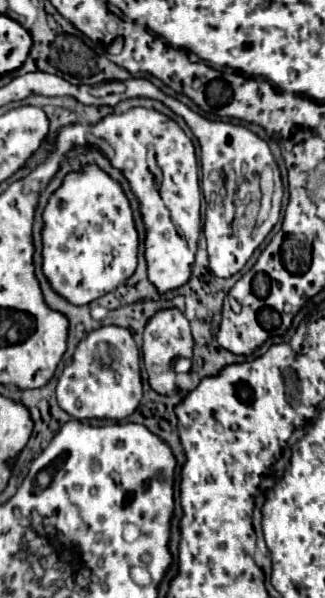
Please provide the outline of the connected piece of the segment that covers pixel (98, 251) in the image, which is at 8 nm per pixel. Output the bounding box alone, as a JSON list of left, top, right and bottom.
[42,165,138,305]

